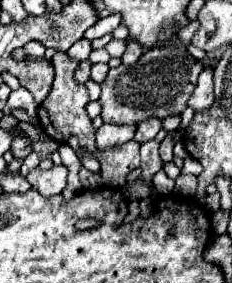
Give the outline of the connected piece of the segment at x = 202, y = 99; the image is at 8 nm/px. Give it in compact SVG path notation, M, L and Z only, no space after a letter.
M204 69L198 77L198 85L194 93L188 99L188 107L194 111L208 111L214 103L214 91L212 91L212 69Z

